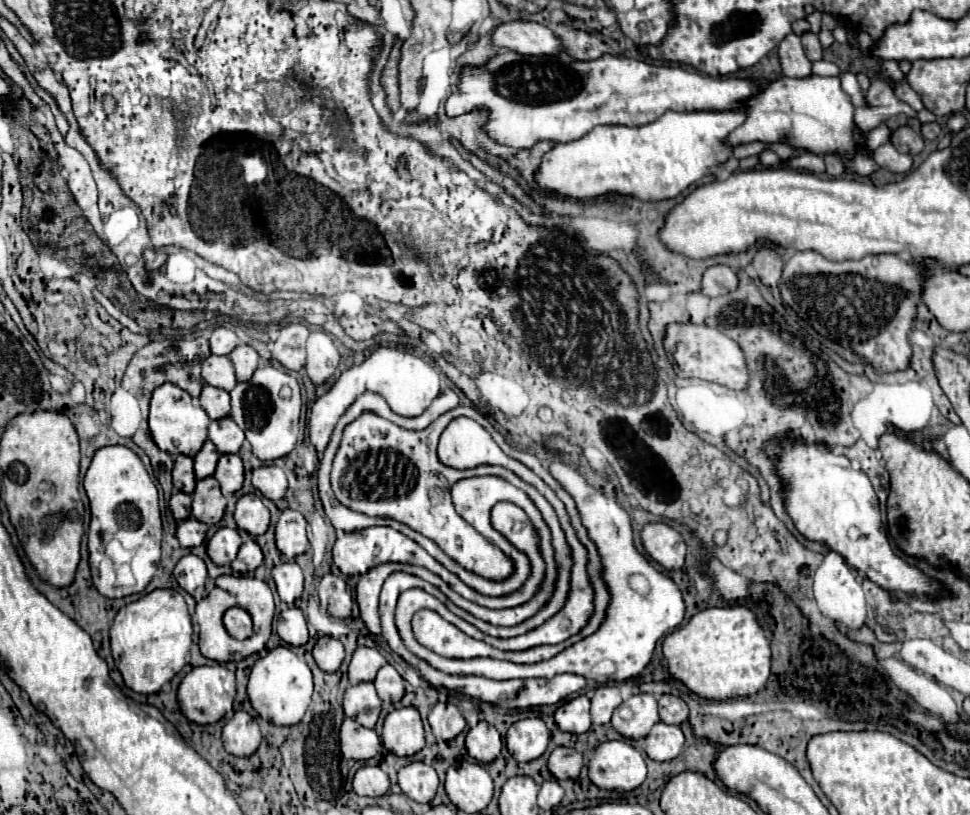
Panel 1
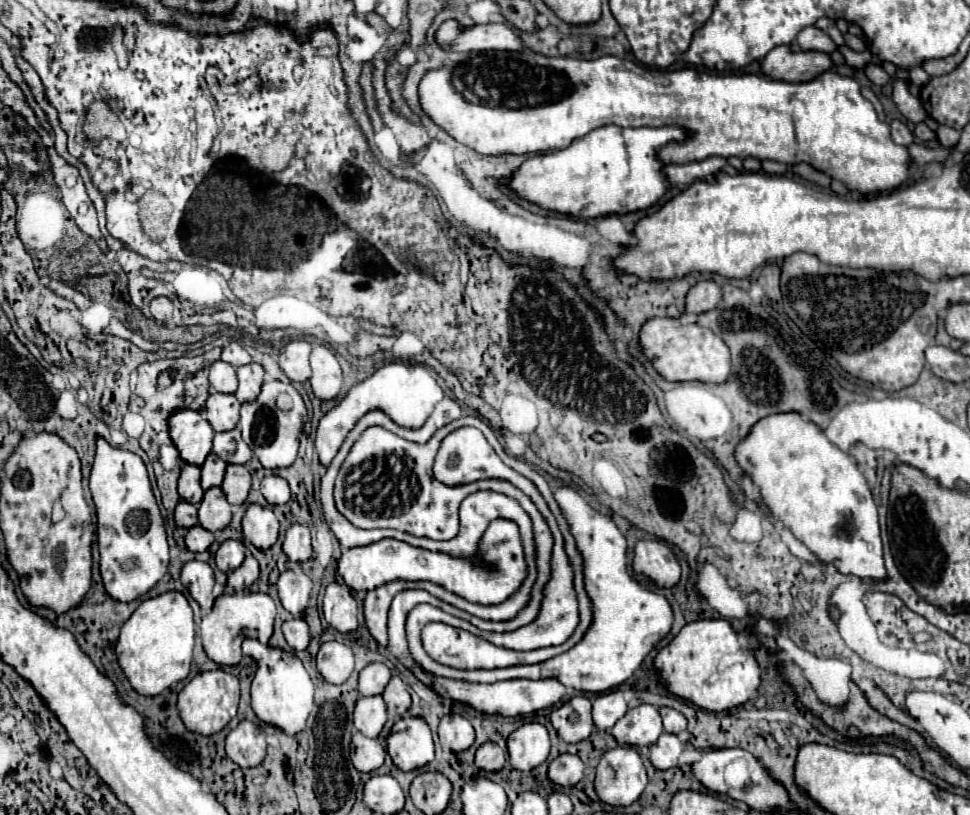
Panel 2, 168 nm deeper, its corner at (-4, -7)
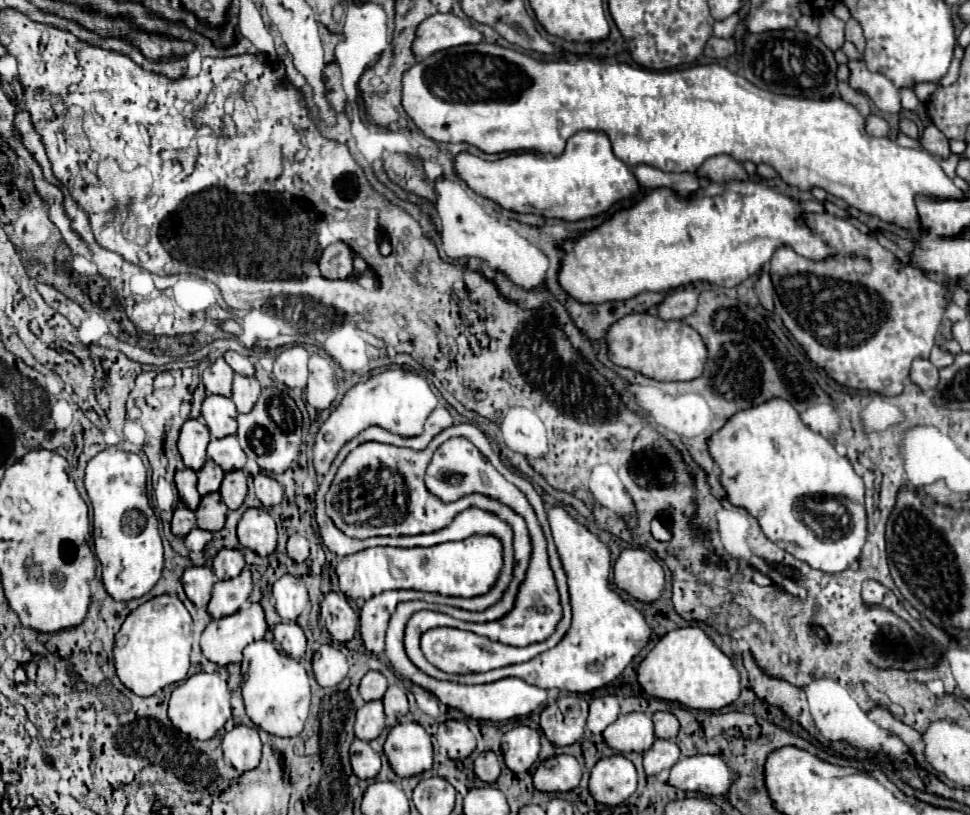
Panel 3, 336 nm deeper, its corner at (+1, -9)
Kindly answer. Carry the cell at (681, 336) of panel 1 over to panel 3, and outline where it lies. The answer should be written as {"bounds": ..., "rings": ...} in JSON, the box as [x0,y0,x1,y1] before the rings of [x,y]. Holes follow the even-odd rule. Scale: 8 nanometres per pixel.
{"bounds":[608,314,706,382],"rings":[[[628,314],[608,328],[608,358],[616,366],[632,368],[648,378],[662,382],[694,380],[702,374],[706,364],[706,346],[700,334],[680,320],[662,320],[650,314]]]}

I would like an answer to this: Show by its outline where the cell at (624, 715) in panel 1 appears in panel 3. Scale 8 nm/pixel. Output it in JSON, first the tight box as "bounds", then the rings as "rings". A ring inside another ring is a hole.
{"bounds":[602,712,656,752],"rings":[[[642,712],[620,716],[602,732],[602,738],[616,752],[646,752],[656,740],[654,724]]]}

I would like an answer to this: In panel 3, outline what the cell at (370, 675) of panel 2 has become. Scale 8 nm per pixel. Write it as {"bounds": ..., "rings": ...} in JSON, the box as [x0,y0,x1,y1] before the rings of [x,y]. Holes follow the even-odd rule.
{"bounds":[360,672,388,702],"rings":[[[368,672],[360,682],[360,694],[366,702],[380,700],[386,694],[386,688],[388,688],[388,682],[386,682],[384,674],[380,674],[380,672]]]}

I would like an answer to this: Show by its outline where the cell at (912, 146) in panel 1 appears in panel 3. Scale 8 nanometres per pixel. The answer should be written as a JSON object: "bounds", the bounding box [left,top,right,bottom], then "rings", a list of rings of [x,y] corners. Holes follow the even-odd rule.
{"bounds":[866,116,890,136],"rings":[[[868,116],[866,118],[866,126],[868,134],[872,136],[890,136],[890,126],[886,120],[882,120],[880,116]]]}

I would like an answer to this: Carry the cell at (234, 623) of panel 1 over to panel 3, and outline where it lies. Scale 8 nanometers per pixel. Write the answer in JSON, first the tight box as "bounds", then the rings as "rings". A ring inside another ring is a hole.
{"bounds":[242,640,310,736],"rings":[[[256,640],[244,648],[242,698],[248,718],[274,736],[296,736],[304,728],[310,710],[310,682],[304,666],[290,656],[284,658],[272,642]]]}

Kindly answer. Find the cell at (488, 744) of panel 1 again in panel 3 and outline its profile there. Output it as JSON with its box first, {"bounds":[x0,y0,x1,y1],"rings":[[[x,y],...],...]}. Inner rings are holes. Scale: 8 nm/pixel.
{"bounds":[474,752,500,784],"rings":[[[482,752],[474,760],[474,774],[478,780],[482,780],[486,784],[494,784],[500,776],[500,762],[498,762],[496,754],[494,752]]]}

